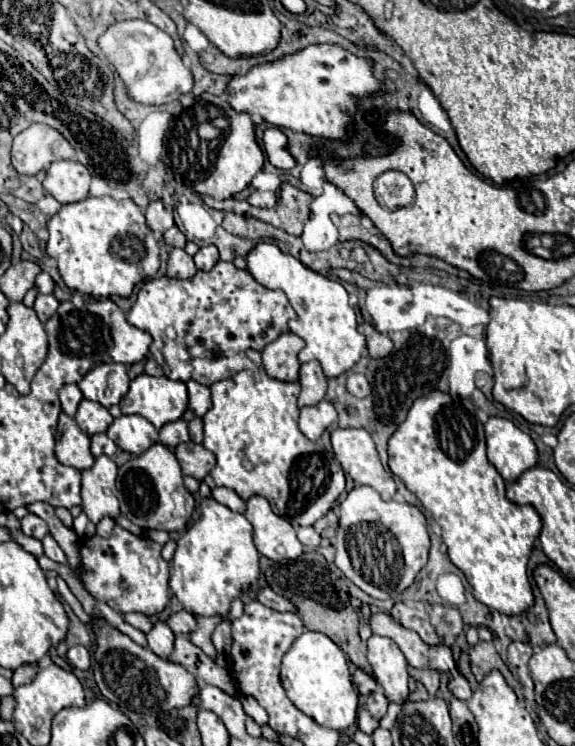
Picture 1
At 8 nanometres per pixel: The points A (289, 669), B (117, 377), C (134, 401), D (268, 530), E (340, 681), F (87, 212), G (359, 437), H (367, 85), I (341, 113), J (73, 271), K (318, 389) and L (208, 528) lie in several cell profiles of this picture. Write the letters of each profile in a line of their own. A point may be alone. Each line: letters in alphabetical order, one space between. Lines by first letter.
A E
B
C
D
F J
G
H I
K
L

